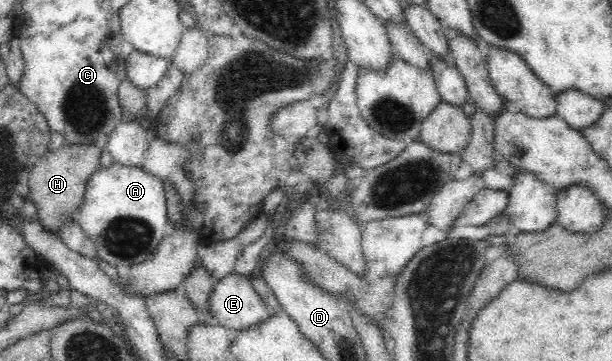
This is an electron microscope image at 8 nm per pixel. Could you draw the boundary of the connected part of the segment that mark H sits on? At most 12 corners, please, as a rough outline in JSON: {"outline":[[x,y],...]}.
{"outline":[[102,149],[46,151],[29,176],[35,220],[74,221]]}

